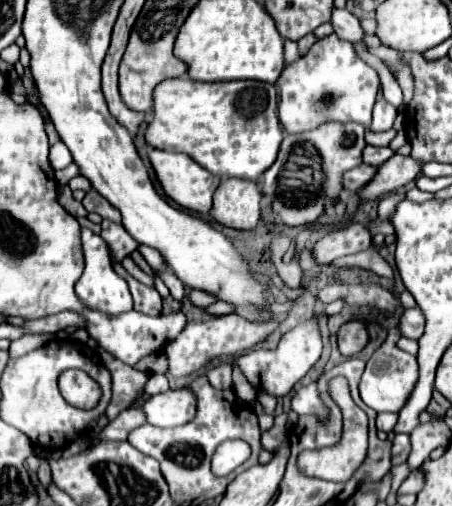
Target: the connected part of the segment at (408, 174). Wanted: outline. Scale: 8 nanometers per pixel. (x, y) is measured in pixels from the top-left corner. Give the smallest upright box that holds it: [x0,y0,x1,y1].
[357,154,421,202]

